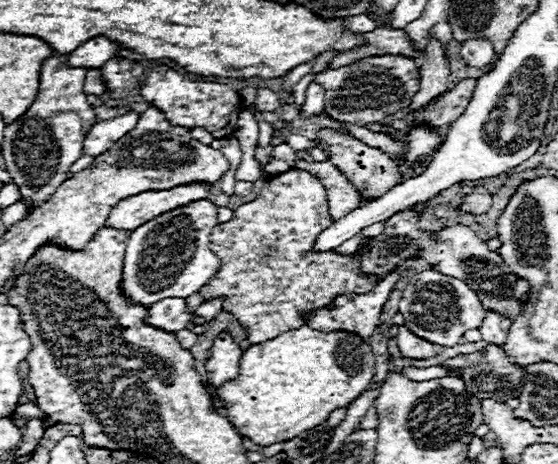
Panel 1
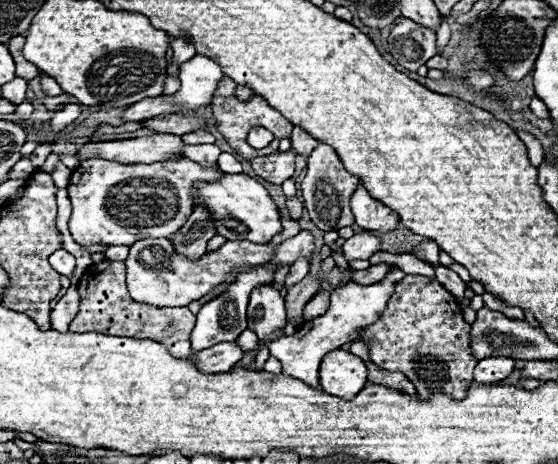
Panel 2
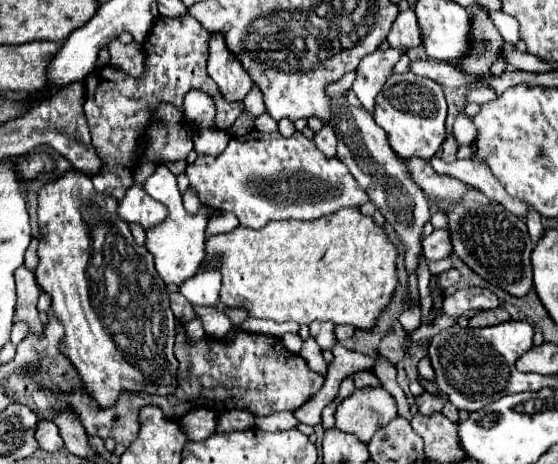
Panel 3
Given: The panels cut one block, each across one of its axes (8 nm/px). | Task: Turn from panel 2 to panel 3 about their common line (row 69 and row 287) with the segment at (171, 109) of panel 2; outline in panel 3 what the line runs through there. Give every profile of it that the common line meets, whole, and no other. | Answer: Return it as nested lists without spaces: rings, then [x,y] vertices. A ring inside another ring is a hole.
[[[202,270],[184,282],[180,286],[180,292],[186,296],[186,300],[194,306],[210,306],[214,308],[218,304],[218,292],[220,292],[220,272],[216,270]]]

